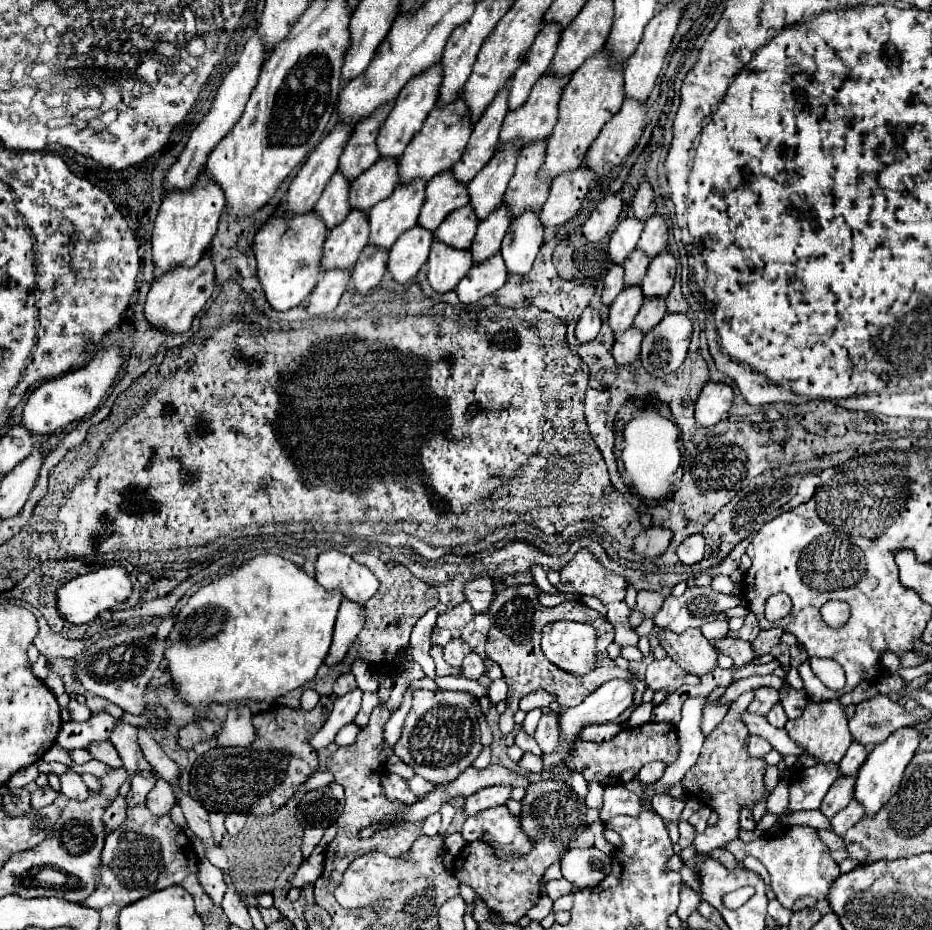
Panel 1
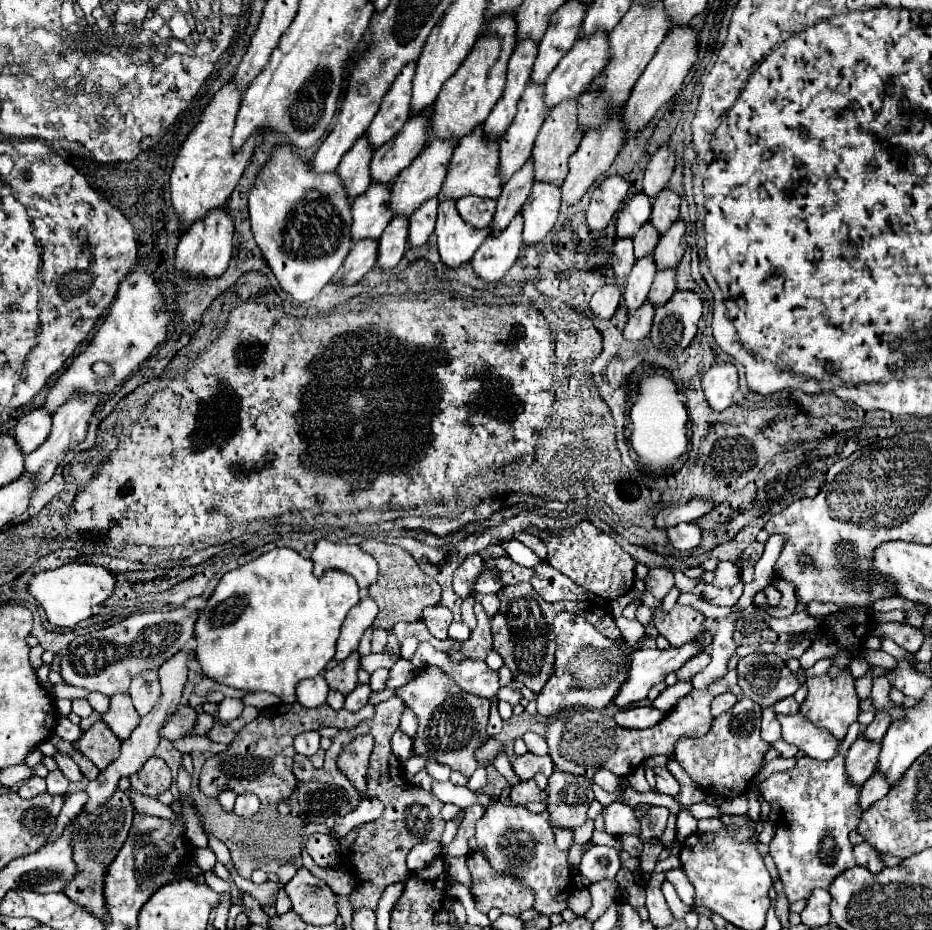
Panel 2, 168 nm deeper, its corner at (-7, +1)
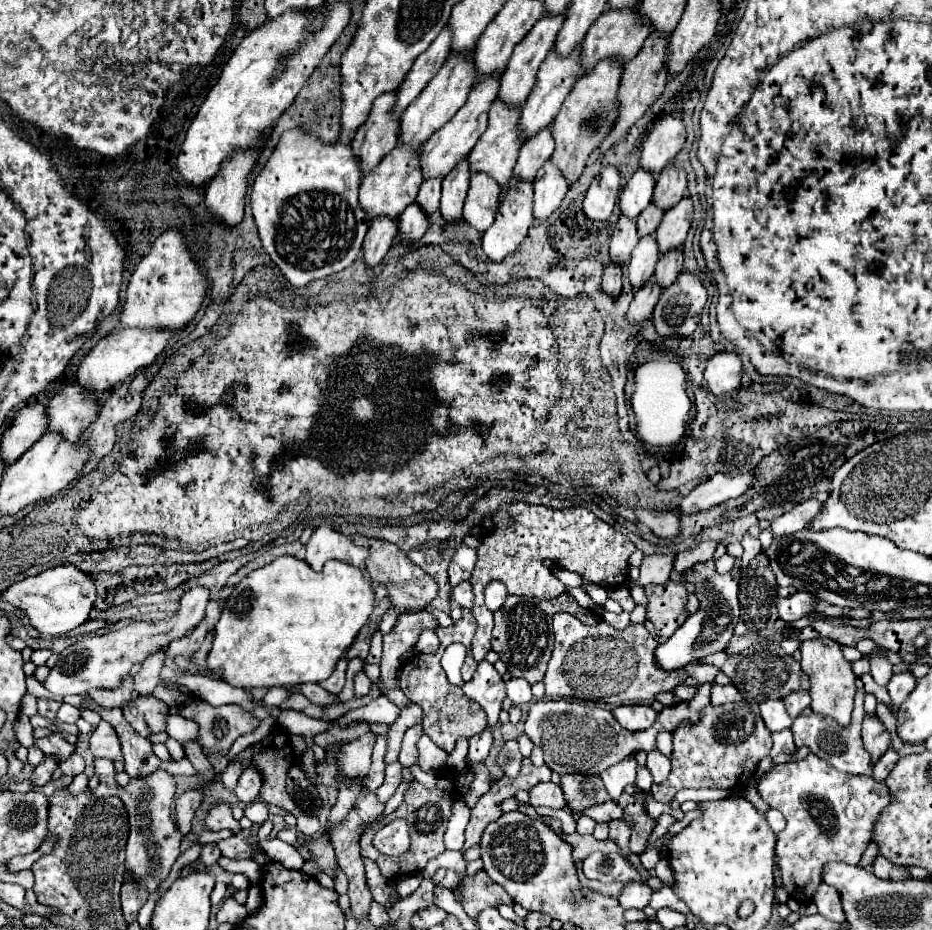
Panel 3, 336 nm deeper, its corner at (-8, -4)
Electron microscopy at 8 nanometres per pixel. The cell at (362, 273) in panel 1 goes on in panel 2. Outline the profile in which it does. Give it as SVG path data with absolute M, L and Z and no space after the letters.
M393 218L385 232L379 238L379 260L377 264L383 270L395 268L399 264L399 260L403 258L403 252L407 248L407 220L399 220Z

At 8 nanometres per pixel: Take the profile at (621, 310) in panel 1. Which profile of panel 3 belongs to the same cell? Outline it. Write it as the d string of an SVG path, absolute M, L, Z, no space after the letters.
M654 237L640 239L636 249L632 251L632 261L628 265L628 279L634 289L640 289L650 281L658 259L660 259L660 253L658 253L656 239Z

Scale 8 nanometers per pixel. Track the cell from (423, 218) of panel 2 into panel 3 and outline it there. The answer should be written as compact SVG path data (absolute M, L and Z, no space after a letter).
M424 181L420 185L420 193L416 197L416 203L420 205L420 209L432 217L438 211L438 203L440 203L440 183L442 181Z

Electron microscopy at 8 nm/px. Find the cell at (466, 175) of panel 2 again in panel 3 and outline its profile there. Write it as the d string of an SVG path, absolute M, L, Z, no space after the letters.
M496 99L488 113L488 129L480 135L478 143L468 155L470 175L488 173L500 185L500 189L506 189L510 185L512 169L516 165L516 157L520 151L520 141L516 141L516 113L520 113L520 109L508 109L508 105Z

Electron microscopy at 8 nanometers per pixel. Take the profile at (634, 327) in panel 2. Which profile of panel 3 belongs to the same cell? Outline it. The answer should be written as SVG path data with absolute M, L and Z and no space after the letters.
M648 281L648 285L638 289L634 295L634 301L626 313L626 321L630 325L642 325L644 321L648 321L660 299L660 293L662 293L662 289L654 281Z

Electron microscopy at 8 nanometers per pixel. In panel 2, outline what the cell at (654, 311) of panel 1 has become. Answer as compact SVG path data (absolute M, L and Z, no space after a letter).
M667 268L665 272L657 272L657 274L655 274L653 286L651 286L651 292L649 292L649 300L651 300L655 306L663 306L663 304L673 296L675 290L677 290L675 270L673 270L673 268Z

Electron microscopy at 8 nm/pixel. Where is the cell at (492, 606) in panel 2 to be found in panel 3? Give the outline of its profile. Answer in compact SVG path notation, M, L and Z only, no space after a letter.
M492 581L488 587L486 587L486 591L484 591L484 597L486 597L486 607L490 609L490 611L496 611L496 609L500 609L502 605L504 605L504 601L506 601L506 587L500 583L500 581Z

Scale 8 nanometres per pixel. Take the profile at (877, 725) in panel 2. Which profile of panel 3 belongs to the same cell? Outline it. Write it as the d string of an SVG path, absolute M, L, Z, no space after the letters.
M898 673L890 679L888 683L888 693L890 693L890 711L896 713L904 699L912 693L916 687L916 677L912 673Z

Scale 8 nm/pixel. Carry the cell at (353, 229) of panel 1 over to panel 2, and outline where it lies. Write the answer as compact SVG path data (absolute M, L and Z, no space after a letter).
M371 184L367 192L353 200L351 236L355 240L377 240L383 234L383 228L393 220L391 208L387 208L387 200L391 200L391 184Z

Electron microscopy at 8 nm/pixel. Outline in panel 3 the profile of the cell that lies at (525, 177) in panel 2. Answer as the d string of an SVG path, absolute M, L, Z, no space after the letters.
M544 129L544 133L538 133L532 141L522 145L520 157L514 167L514 177L518 181L534 181L536 171L544 165L544 161L550 159L552 149L554 149L554 141L550 129Z

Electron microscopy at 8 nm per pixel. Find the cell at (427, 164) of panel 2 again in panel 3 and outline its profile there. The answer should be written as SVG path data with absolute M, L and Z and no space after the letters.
M492 81L492 85L480 85L480 89L472 89L466 103L458 109L458 113L444 125L444 129L438 129L428 143L424 143L420 153L420 167L424 179L444 179L458 163L462 163L472 147L476 145L480 133L484 133L488 125L488 105L496 99L496 89L500 87L498 81Z

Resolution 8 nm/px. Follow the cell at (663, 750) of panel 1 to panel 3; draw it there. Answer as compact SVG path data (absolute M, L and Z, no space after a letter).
M704 683L696 687L696 693L690 701L682 701L670 707L664 707L654 725L646 731L628 731L620 727L620 723L614 719L612 711L604 707L600 701L580 701L580 699L548 699L548 701L536 701L530 705L530 713L526 717L526 735L534 745L538 745L544 751L546 765L556 771L558 775L566 773L582 773L582 775L600 775L608 767L624 761L626 757L638 753L638 751L652 751L656 749L656 737L662 731L676 731L676 727L682 721L698 721L700 711L710 705L710 693L712 683Z

